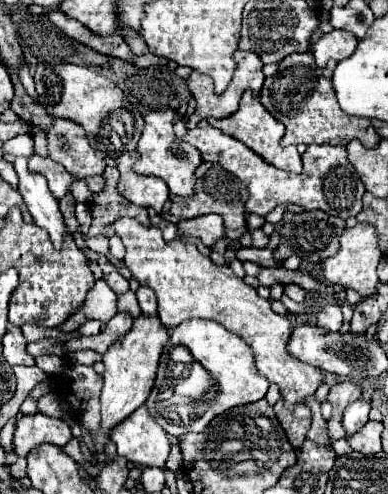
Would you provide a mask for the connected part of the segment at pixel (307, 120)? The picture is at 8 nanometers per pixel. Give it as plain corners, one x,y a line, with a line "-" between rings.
307,50
303,54
289,54
279,62
279,72
275,76
265,78
261,88
261,104
285,126
285,136
281,140
283,146
289,144
333,144
347,146
353,138
363,138
371,134
369,120
359,120
355,116
347,116
339,110
339,104
333,94
333,62
331,66
319,68
313,62
313,54

